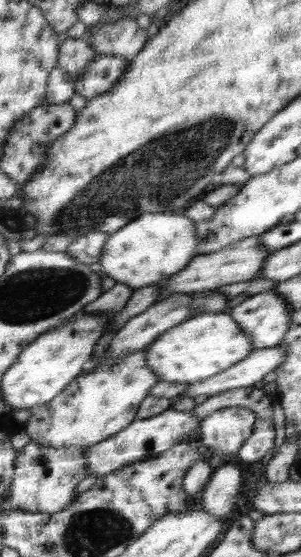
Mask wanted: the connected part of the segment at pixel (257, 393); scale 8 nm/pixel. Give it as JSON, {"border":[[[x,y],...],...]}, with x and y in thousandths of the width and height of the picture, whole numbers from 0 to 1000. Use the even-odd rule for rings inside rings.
{"border":[[[844,691],[748,700],[714,709],[698,709],[684,720],[654,725],[635,738],[678,754],[694,743],[764,731],[824,731],[850,738],[857,750],[907,754],[910,720],[897,709],[877,707],[870,698]]]}

